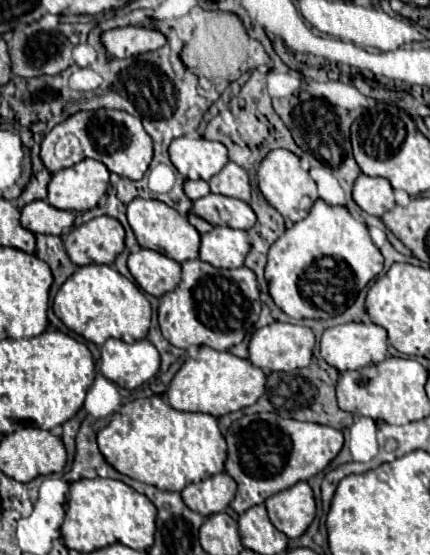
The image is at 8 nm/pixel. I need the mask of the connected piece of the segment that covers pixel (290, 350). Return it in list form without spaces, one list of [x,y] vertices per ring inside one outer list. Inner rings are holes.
[[[272,322],[264,328],[258,328],[248,346],[248,360],[262,369],[265,374],[271,372],[292,372],[296,368],[306,368],[312,360],[314,350],[314,332],[306,326],[298,324],[284,324],[284,322]]]

